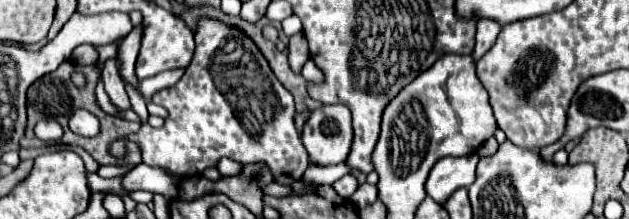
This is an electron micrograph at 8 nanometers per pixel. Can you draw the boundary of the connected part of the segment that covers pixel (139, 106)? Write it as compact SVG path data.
M126 84L126 90L128 90L128 96L130 96L130 104L132 104L132 110L138 114L138 118L140 118L140 122L142 124L146 124L148 122L148 110L146 110L146 100L132 88L132 86L128 86Z

